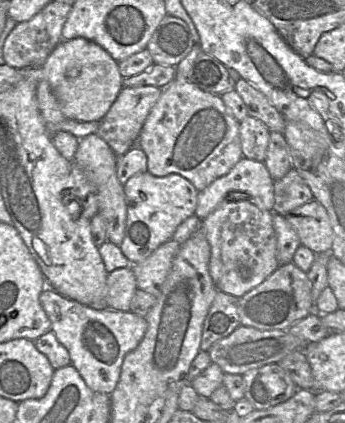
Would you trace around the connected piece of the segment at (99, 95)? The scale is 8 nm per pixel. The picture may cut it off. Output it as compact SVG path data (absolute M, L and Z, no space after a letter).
M82 37L62 40L42 64L40 76L50 84L63 115L76 121L101 121L124 87L118 62L100 45Z

